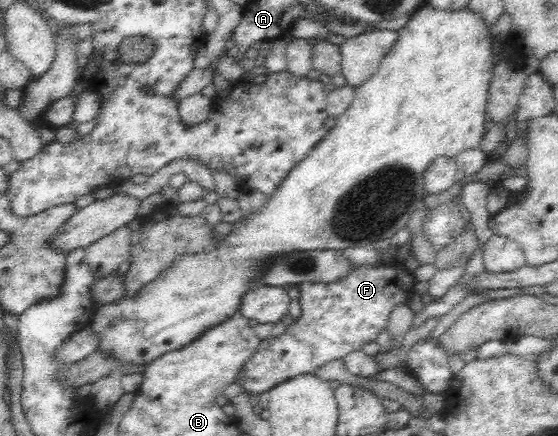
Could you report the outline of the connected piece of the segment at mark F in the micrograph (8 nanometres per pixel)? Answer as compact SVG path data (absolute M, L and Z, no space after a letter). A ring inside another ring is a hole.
M393 262L382 265L352 265L343 277L332 282L301 282L296 286L299 290L300 316L286 327L284 334L277 338L270 336L261 342L237 381L250 394L266 392L274 385L286 382L288 378L294 378L298 374L314 373L320 366L332 360L343 360L352 352L360 351L366 344L376 343L377 337L387 330L388 319L394 308L398 308L400 304L406 305L411 294L421 289L412 272L402 263Z

